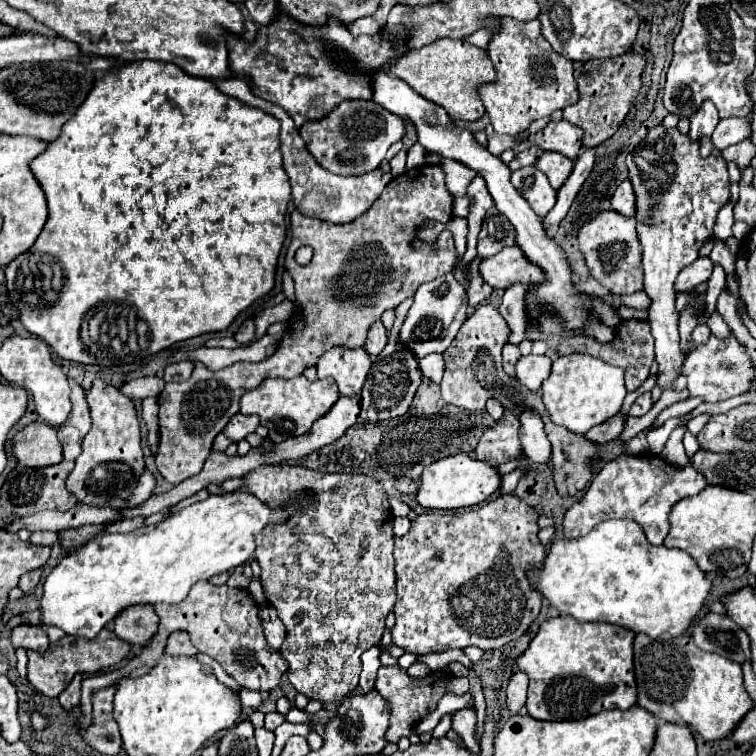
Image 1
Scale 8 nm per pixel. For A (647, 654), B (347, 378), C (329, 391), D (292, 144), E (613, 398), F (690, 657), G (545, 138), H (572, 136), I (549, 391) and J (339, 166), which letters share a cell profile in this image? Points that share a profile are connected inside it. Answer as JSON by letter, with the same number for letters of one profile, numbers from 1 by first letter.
{"A":1,"B":2,"C":3,"D":4,"E":5,"F":1,"G":6,"H":6,"I":5,"J":7}

